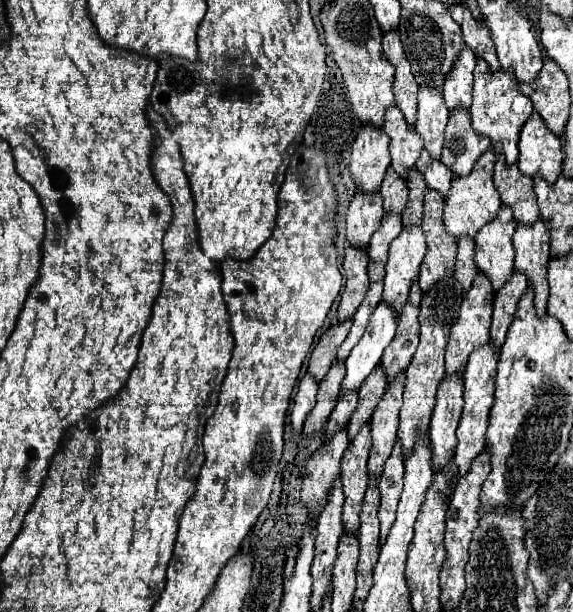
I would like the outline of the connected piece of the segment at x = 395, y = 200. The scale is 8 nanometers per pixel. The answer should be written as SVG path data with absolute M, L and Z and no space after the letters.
M392 168L386 170L386 178L380 186L380 194L384 198L384 210L386 212L398 212L400 214L408 202L406 182L402 182L402 178L398 178L398 174Z

